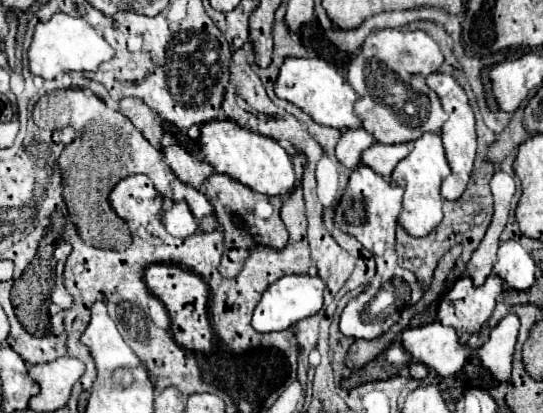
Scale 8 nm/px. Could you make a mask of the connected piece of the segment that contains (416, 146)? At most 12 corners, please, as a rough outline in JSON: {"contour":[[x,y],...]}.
{"contour":[[425,133],[391,175],[405,189],[399,225],[429,235],[443,219],[451,173],[437,133]]}

